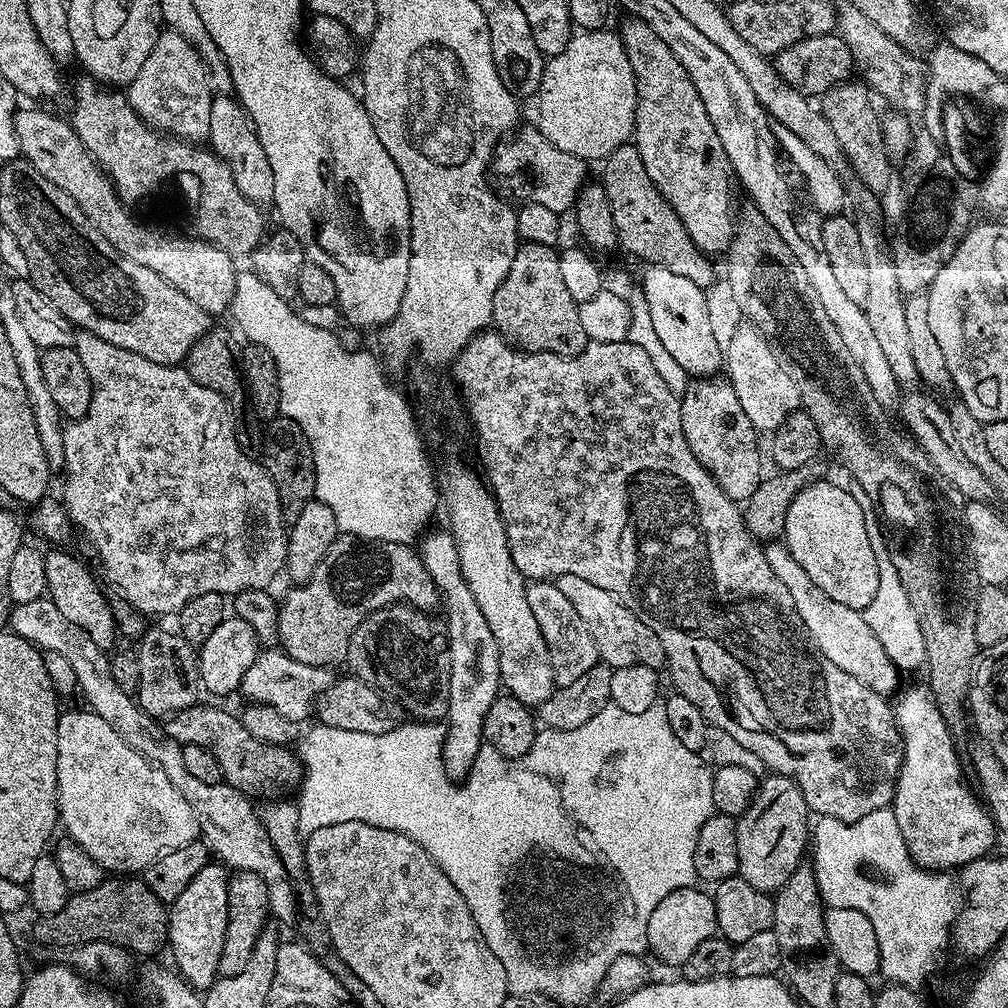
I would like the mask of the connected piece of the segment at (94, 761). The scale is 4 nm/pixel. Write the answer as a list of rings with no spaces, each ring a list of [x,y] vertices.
[[[91,710],[83,711],[61,711],[60,721],[58,722],[58,790],[56,791],[56,807],[58,809],[59,823],[62,828],[68,831],[65,833],[71,840],[79,848],[86,850],[86,854],[90,854],[90,858],[94,858],[94,862],[101,864],[109,873],[143,873],[144,869],[149,868],[154,862],[158,862],[158,858],[166,858],[166,854],[174,854],[174,850],[182,850],[182,846],[186,846],[191,840],[197,839],[196,815],[194,810],[190,810],[190,802],[186,802],[186,798],[182,798],[182,794],[170,782],[170,778],[166,778],[163,770],[151,764],[138,750],[130,747],[109,724],[102,722],[102,718],[98,718],[96,712]]]

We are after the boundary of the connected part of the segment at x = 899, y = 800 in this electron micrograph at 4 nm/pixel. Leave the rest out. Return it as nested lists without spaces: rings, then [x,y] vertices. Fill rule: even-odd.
[[[927,687],[912,688],[901,696],[896,704],[896,728],[904,743],[904,756],[902,752],[898,760],[894,811],[899,839],[904,839],[909,854],[916,859],[913,861],[929,870],[952,870],[948,868],[959,869],[975,859],[987,857],[993,851],[991,848],[998,844],[996,824],[988,808],[976,796],[977,801],[968,793],[964,785],[964,772],[956,757],[956,740]]]

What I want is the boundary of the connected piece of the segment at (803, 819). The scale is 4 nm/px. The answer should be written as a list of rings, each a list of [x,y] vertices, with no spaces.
[[[768,774],[763,777],[758,788],[758,804],[764,809],[757,816],[748,814],[739,821],[738,834],[738,862],[739,875],[754,890],[762,890],[769,894],[776,894],[780,888],[796,872],[800,859],[804,856],[804,847],[809,847],[808,819],[810,813],[808,803],[804,801],[802,790],[790,776]]]

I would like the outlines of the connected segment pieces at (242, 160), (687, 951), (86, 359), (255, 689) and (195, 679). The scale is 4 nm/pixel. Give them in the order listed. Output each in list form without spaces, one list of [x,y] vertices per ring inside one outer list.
[[[216,94],[212,97],[210,106],[210,134],[207,143],[211,151],[221,160],[227,160],[230,174],[234,178],[234,186],[257,206],[272,204],[274,194],[274,170],[270,170],[270,161],[266,158],[266,150],[262,150],[262,142],[258,142],[256,129],[248,119],[247,112],[232,94]]]
[[[684,887],[674,890],[662,898],[654,908],[647,922],[647,942],[651,955],[655,955],[668,966],[683,967],[685,960],[694,954],[694,950],[717,931],[717,912],[715,899],[700,890],[699,887]]]
[[[77,331],[74,336],[74,347],[78,358],[82,358],[82,366],[86,366],[86,374],[90,374],[92,397],[88,413],[80,420],[71,421],[64,429],[62,503],[68,509],[68,518],[73,525],[84,531],[86,539],[92,540],[92,548],[100,555],[100,564],[104,567],[109,582],[120,587],[119,595],[129,600],[139,612],[152,617],[168,616],[171,612],[179,614],[189,602],[202,594],[217,592],[225,598],[232,598],[236,593],[251,588],[267,589],[268,583],[279,572],[281,575],[285,571],[288,538],[284,515],[280,509],[278,490],[263,463],[257,457],[255,460],[254,457],[247,456],[240,449],[240,440],[236,437],[236,424],[232,421],[233,409],[228,401],[222,394],[206,390],[206,386],[198,386],[198,382],[190,378],[187,367],[150,362],[150,358],[142,358],[142,354],[134,354],[134,350],[122,350],[122,346],[114,346],[114,342],[106,342],[89,332]]]
[[[264,650],[256,657],[254,666],[246,670],[239,691],[244,692],[245,701],[274,706],[274,710],[281,712],[285,718],[304,722],[307,716],[313,715],[316,699],[328,689],[333,679],[332,668],[319,668],[306,662],[298,662],[283,650]]]
[[[149,627],[139,641],[140,691],[138,703],[143,712],[157,718],[167,718],[178,710],[186,710],[202,696],[200,661],[195,647],[188,644],[179,631],[163,632]]]

